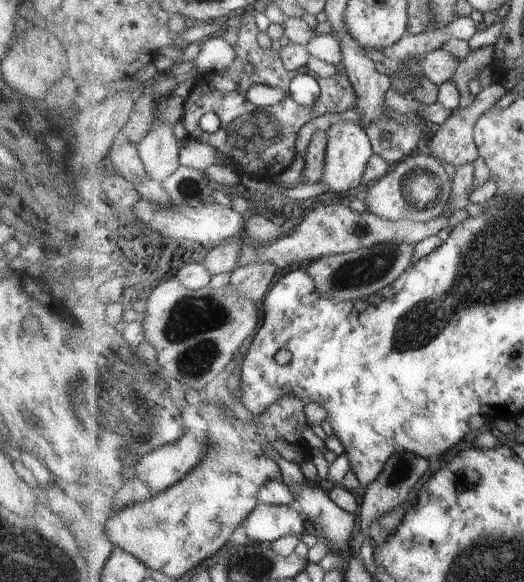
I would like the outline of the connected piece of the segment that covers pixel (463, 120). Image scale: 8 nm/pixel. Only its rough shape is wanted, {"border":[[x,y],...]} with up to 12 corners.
{"border":[[482,87],[428,144],[430,155],[455,168],[480,156],[476,124],[506,90]]}

